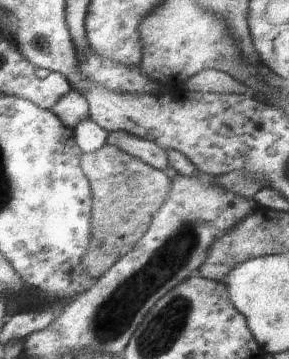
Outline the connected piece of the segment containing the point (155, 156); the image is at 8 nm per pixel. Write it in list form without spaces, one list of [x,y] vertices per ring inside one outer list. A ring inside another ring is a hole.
[[[121,131],[109,132],[107,143],[120,148],[124,153],[138,158],[154,169],[163,170],[170,166],[165,149],[132,134]]]

